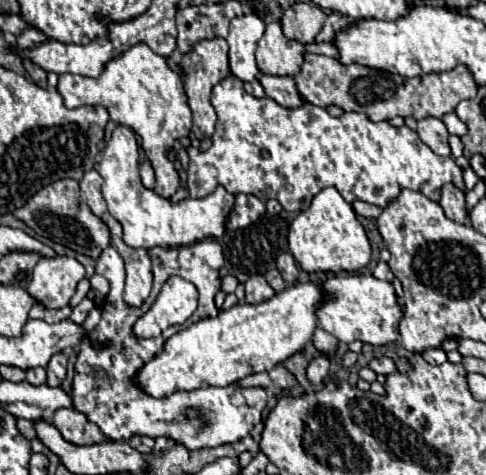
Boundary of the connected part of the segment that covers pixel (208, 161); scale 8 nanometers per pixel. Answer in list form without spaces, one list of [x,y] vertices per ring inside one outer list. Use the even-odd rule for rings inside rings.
[[[227,76],[225,80],[213,86],[211,104],[217,112],[217,128],[215,134],[211,136],[213,144],[207,152],[191,150],[189,156],[191,172],[187,170],[187,188],[191,198],[205,198],[217,186],[223,186],[231,194],[239,194],[239,192],[253,194],[261,202],[267,202],[269,198],[277,198],[287,212],[303,212],[305,208],[309,208],[313,196],[327,186],[337,188],[347,202],[363,200],[379,208],[391,204],[403,188],[417,190],[433,202],[439,200],[441,188],[451,182],[454,182],[459,190],[467,192],[463,184],[463,170],[457,166],[455,160],[437,156],[427,144],[421,142],[417,132],[407,126],[395,128],[389,122],[377,124],[359,112],[345,112],[343,116],[335,118],[325,108],[313,104],[305,104],[303,108],[289,110],[279,106],[271,98],[253,98],[251,94],[245,92],[243,82],[237,80],[235,76]]]

